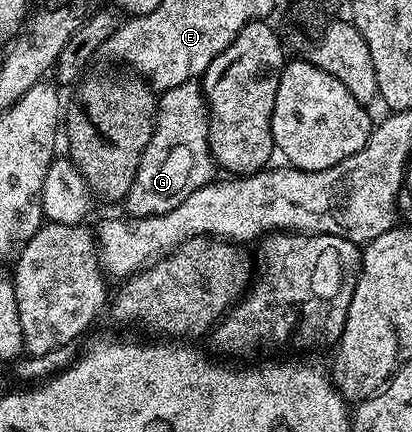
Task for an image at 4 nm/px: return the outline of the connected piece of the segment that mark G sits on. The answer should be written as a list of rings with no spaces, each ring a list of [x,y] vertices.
[[[200,81],[184,82],[160,95],[157,104],[157,123],[151,140],[143,152],[143,160],[139,160],[139,172],[130,186],[129,194],[123,199],[123,206],[129,209],[126,211],[134,218],[166,214],[179,208],[179,204],[183,204],[183,200],[187,200],[187,196],[191,196],[191,192],[210,185],[215,178],[213,170],[215,171],[215,163],[213,150],[209,147],[207,95]]]

